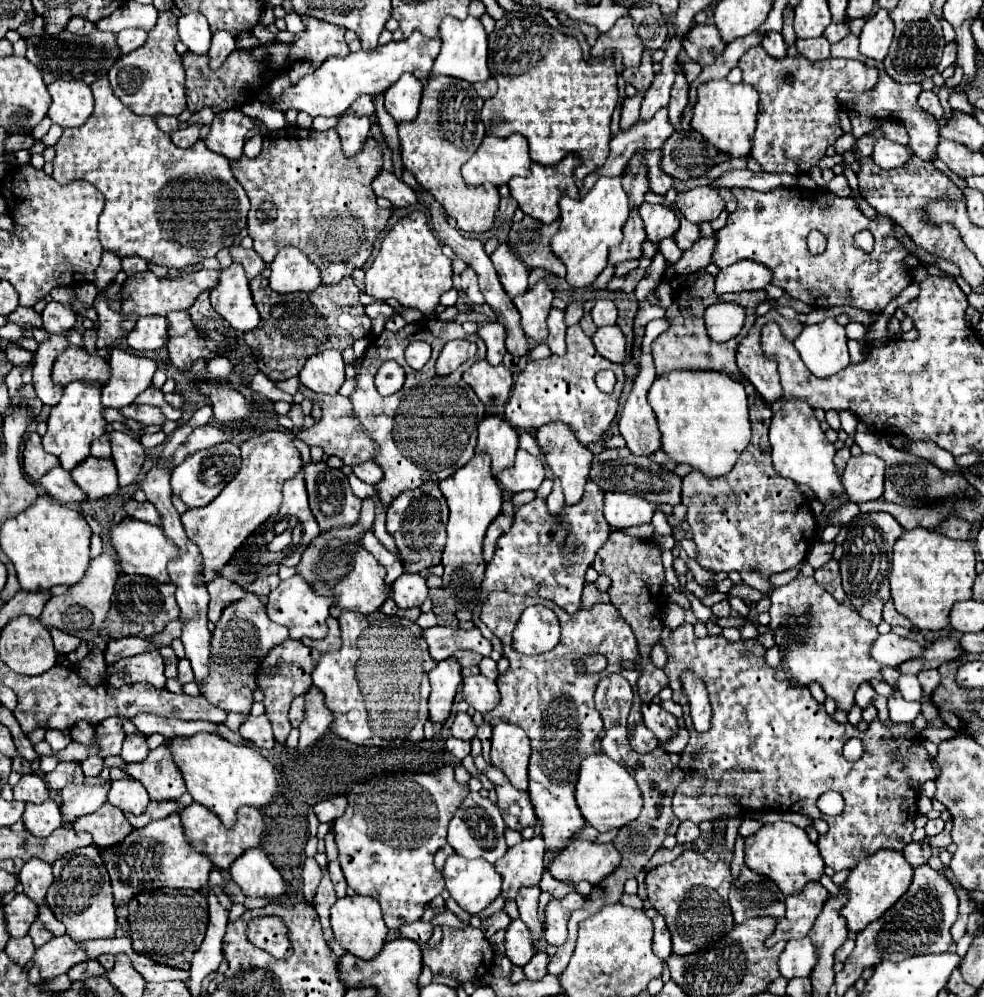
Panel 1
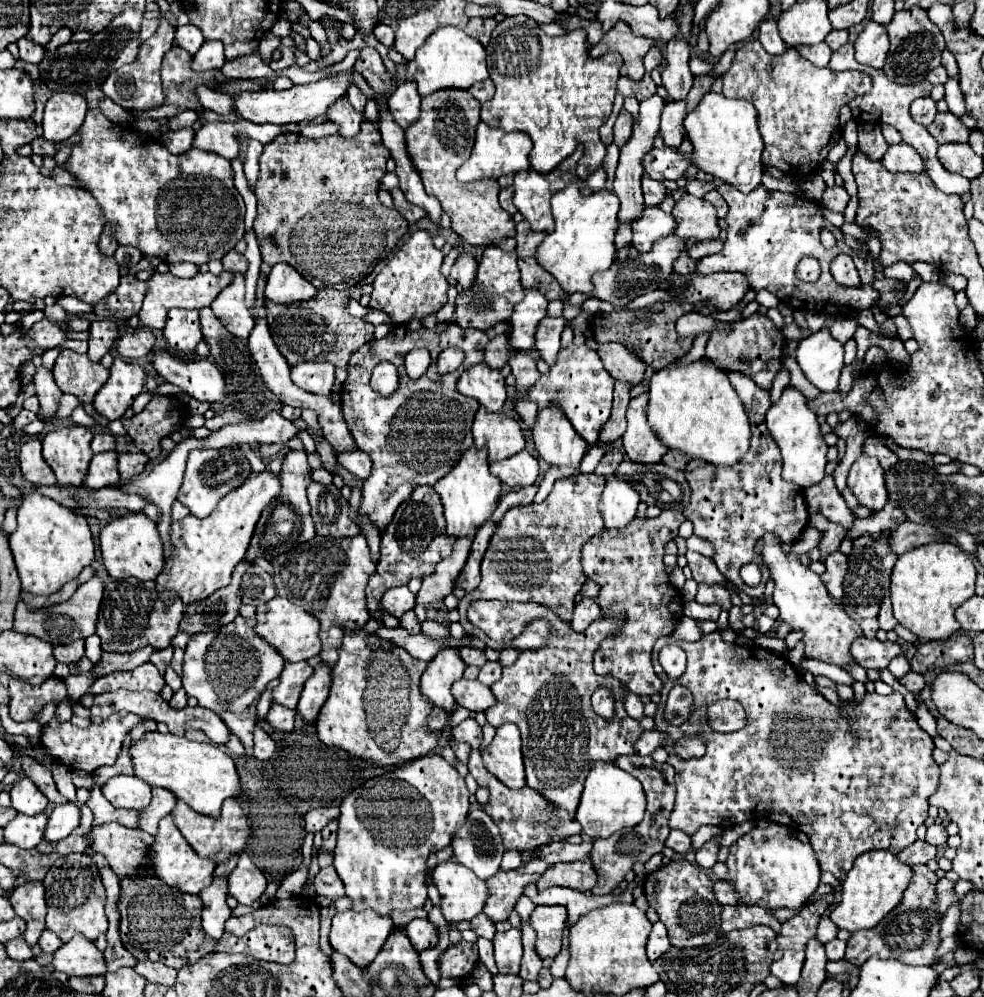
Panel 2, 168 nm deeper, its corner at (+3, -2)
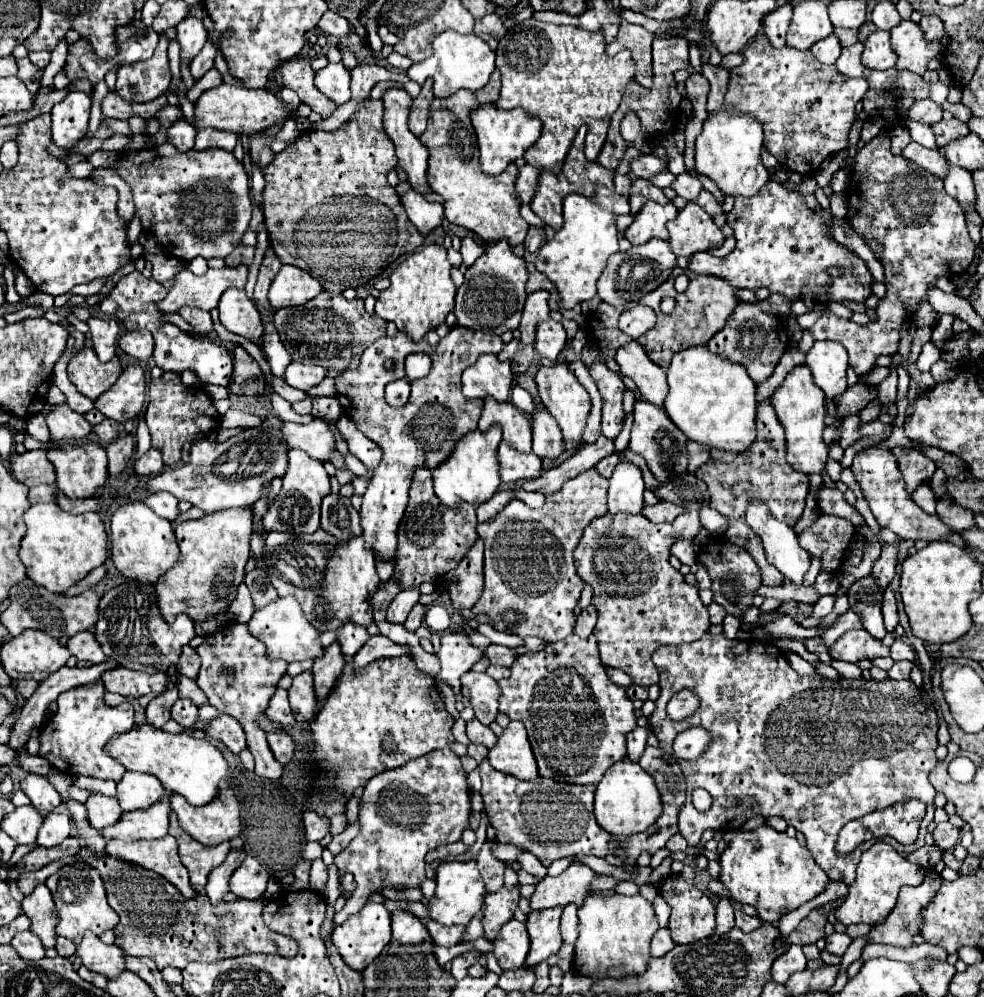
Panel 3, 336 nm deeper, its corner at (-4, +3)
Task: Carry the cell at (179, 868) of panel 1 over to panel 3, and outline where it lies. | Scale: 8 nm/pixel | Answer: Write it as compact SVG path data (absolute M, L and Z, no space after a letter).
M170 811L170 829L168 829L168 833L174 835L176 841L178 841L178 855L180 855L182 865L190 873L190 885L198 893L204 891L208 873L226 859L226 855L230 851L230 843L224 841L216 847L204 847L202 843L192 839L188 833L184 833L184 829L178 825L178 819L176 819L174 811Z

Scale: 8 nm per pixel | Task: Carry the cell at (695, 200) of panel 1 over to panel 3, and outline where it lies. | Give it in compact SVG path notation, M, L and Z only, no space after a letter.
M688 203L674 221L666 225L670 233L670 245L676 255L690 257L698 251L710 251L724 243L722 231L716 227L712 217L696 203Z

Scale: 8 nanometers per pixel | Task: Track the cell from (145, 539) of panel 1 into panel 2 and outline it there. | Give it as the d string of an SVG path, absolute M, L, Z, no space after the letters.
M143 512L111 520L101 530L99 542L101 542L101 552L103 552L103 564L115 580L129 578L129 576L135 576L139 580L155 580L165 566L157 524L149 520Z

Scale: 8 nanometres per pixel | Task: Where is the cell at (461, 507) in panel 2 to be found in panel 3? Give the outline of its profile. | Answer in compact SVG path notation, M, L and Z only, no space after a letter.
M492 425L488 431L472 431L466 433L458 443L454 453L448 455L448 461L444 465L438 465L434 473L434 491L438 499L444 505L456 507L460 501L480 505L488 501L500 487L500 475L498 475L498 461L496 461L496 449L502 441L502 429L500 425Z

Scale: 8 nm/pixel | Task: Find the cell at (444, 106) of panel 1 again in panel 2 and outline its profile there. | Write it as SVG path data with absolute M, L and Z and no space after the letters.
M437 90L421 100L419 120L405 130L407 154L421 176L425 192L441 202L443 212L449 214L453 222L453 230L473 246L497 244L501 238L515 236L515 222L511 222L511 216L497 202L497 179L461 183L455 178L457 168L471 154L475 130L479 124L479 108L481 104L467 90Z

